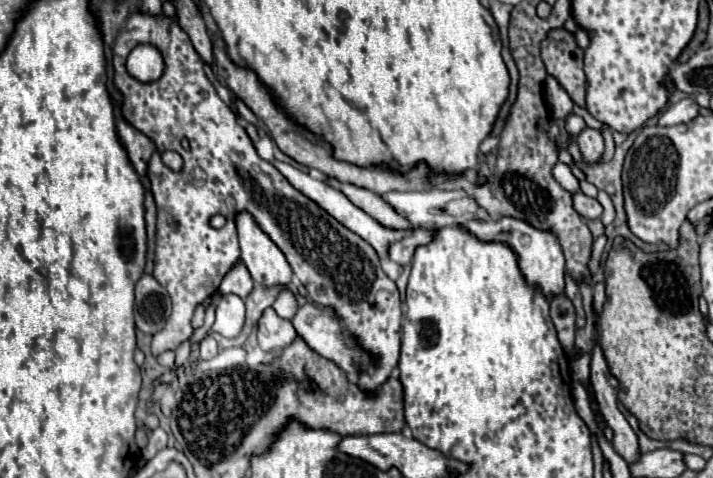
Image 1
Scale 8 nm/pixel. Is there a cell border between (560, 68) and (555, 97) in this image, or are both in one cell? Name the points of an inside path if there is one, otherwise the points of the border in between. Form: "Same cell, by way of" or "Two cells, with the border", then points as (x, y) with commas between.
Two cells, with the border (547, 76), (553, 77), (558, 81), (560, 87), (568, 93), (575, 105)

